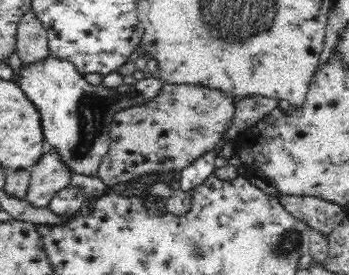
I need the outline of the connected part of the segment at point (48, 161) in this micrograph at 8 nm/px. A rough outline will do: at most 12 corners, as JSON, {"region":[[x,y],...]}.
{"region":[[49,149],[30,168],[26,202],[46,207],[72,170]]}

